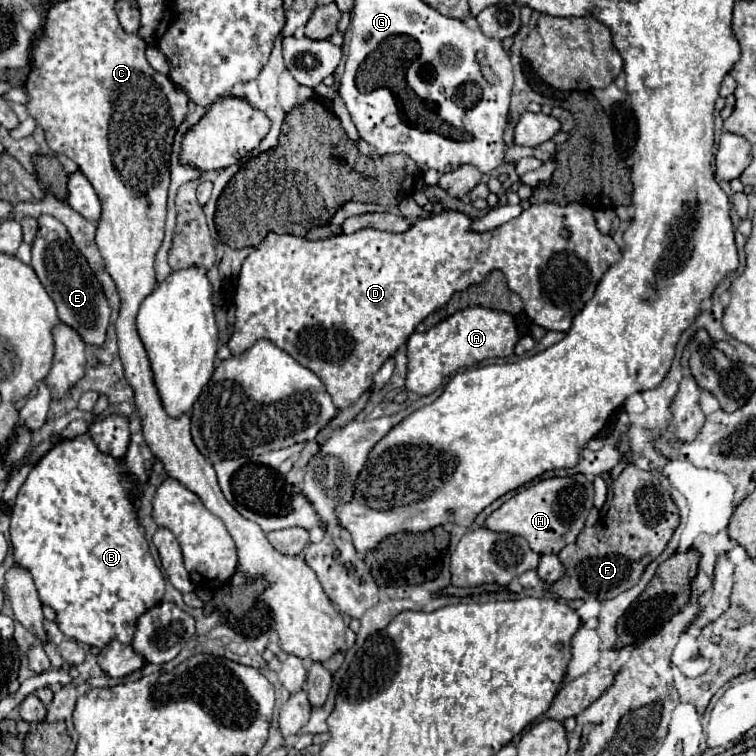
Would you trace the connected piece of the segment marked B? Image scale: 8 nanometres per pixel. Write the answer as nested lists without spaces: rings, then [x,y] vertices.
[[[131,414],[129,420],[131,442],[121,460],[99,452],[89,434],[57,442],[29,472],[25,484],[19,488],[15,514],[11,514],[15,564],[31,572],[41,602],[57,612],[61,632],[67,638],[97,648],[107,646],[113,638],[129,644],[139,616],[159,604],[165,590],[165,578],[149,552],[145,528],[139,522],[135,506],[135,500],[141,498],[143,488],[149,484],[155,456],[145,444],[139,416]]]

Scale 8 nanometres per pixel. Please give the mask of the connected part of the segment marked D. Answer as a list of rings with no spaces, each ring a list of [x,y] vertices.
[[[555,202],[531,204],[521,216],[493,228],[493,232],[475,232],[471,222],[463,212],[445,210],[427,220],[419,220],[403,234],[373,228],[359,230],[351,236],[337,234],[325,240],[267,234],[259,248],[245,258],[239,274],[235,292],[237,322],[229,340],[229,346],[233,344],[231,354],[243,354],[255,340],[273,342],[315,372],[331,394],[333,404],[341,410],[355,404],[369,390],[373,374],[385,360],[395,356],[421,320],[443,308],[455,292],[483,282],[493,268],[505,274],[509,290],[523,300],[527,316],[537,326],[567,332],[573,316],[593,296],[603,272],[621,258],[621,250],[613,238],[597,230],[593,210],[579,202],[567,206]]]

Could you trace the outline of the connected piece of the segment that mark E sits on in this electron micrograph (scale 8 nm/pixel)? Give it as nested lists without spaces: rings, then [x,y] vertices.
[[[53,216],[39,218],[39,232],[33,242],[31,266],[39,276],[41,284],[45,286],[45,290],[49,292],[49,296],[53,298],[61,322],[71,326],[83,338],[85,344],[101,348],[111,318],[111,306],[107,302],[107,296],[103,294],[101,282],[97,280],[95,272],[89,268],[79,248],[73,244],[67,228]]]

